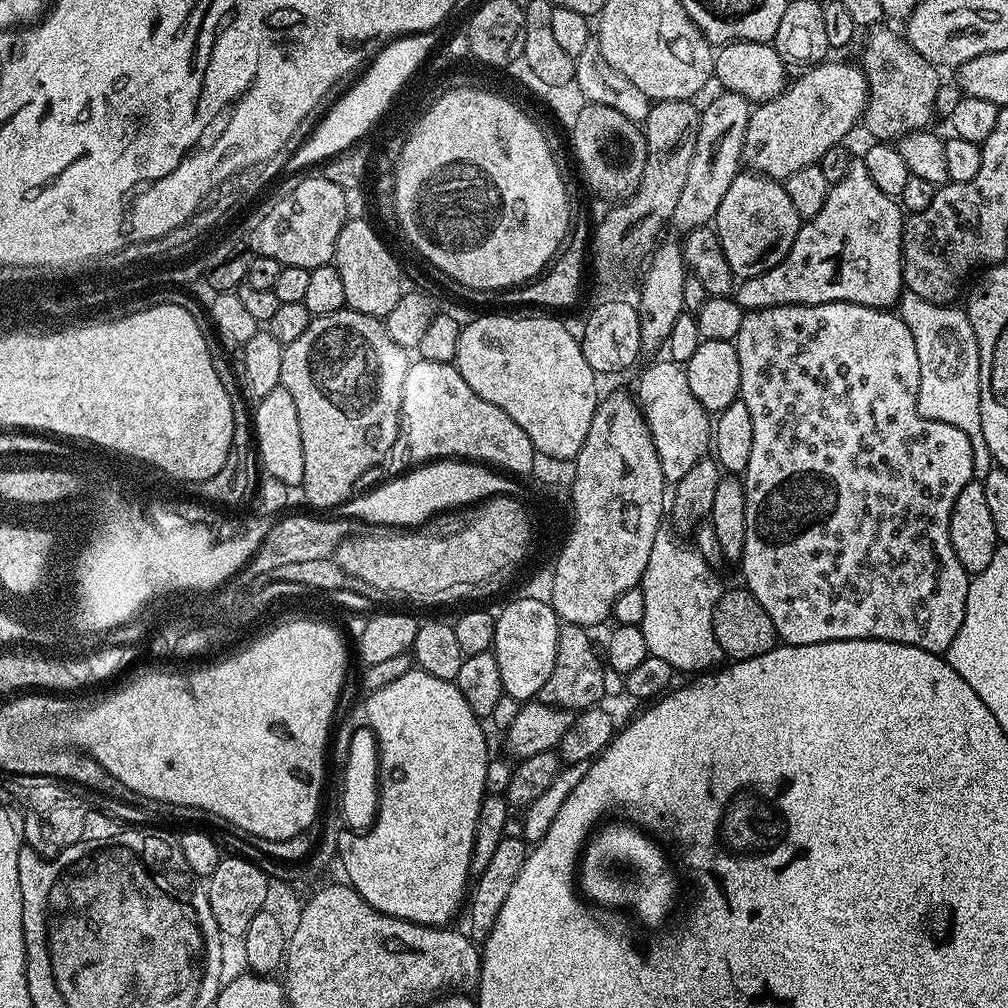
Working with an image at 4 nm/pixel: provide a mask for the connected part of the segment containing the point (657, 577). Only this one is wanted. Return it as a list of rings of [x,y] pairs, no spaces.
[[[661,530],[654,538],[654,546],[650,550],[650,562],[646,562],[646,570],[638,587],[646,598],[646,614],[639,624],[642,634],[646,638],[648,655],[662,658],[670,662],[670,666],[677,672],[692,672],[688,674],[704,674],[715,669],[725,659],[722,646],[714,638],[714,606],[721,598],[722,587],[716,581],[713,565],[707,564],[698,554],[695,547],[679,544],[668,530]]]

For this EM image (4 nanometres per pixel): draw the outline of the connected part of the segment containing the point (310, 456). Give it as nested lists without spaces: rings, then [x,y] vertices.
[[[345,310],[312,319],[294,342],[284,346],[281,385],[290,390],[294,406],[298,406],[298,430],[302,430],[304,483],[302,493],[316,508],[333,510],[353,495],[352,487],[375,464],[389,459],[398,438],[402,386],[406,386],[409,349],[398,346],[379,316]]]

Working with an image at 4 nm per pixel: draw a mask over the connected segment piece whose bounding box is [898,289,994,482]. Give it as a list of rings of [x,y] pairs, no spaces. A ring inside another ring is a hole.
[[[905,289],[898,301],[898,315],[906,322],[918,350],[920,385],[916,395],[918,410],[927,420],[946,422],[970,438],[974,454],[974,476],[983,482],[994,466],[982,430],[980,409],[980,355],[978,338],[963,307],[926,302],[918,294]]]

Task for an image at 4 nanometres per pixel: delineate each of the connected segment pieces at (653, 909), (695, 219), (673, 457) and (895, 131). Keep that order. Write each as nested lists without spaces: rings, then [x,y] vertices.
[[[605,823],[585,844],[578,861],[578,888],[593,905],[633,912],[646,927],[656,928],[671,914],[680,884],[667,854],[651,840],[653,837],[635,823],[623,823]]]
[[[727,90],[719,93],[699,113],[697,128],[697,146],[686,175],[686,184],[682,194],[678,194],[678,206],[674,206],[670,217],[671,227],[676,227],[680,234],[687,234],[696,228],[711,225],[716,219],[718,206],[730,190],[730,182],[742,170],[744,160],[744,139],[748,123],[752,117],[753,105],[742,94]]]
[[[663,359],[654,361],[641,374],[634,395],[654,438],[654,446],[658,450],[658,462],[662,462],[664,479],[669,485],[675,486],[694,467],[694,462],[703,460],[709,455],[714,424],[702,402],[694,398],[687,371],[675,360]]]
[[[877,26],[867,33],[858,66],[868,83],[868,105],[864,107],[862,128],[876,142],[896,142],[911,132],[922,132],[936,116],[934,100],[942,83],[937,65],[930,63],[903,35],[892,28]]]

